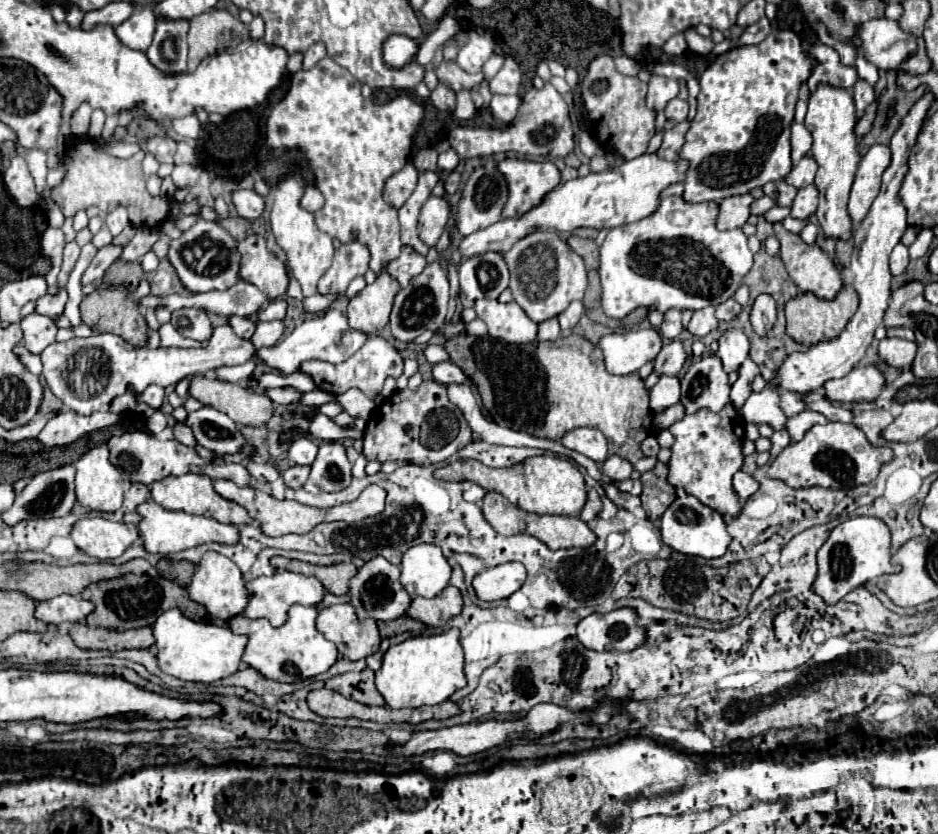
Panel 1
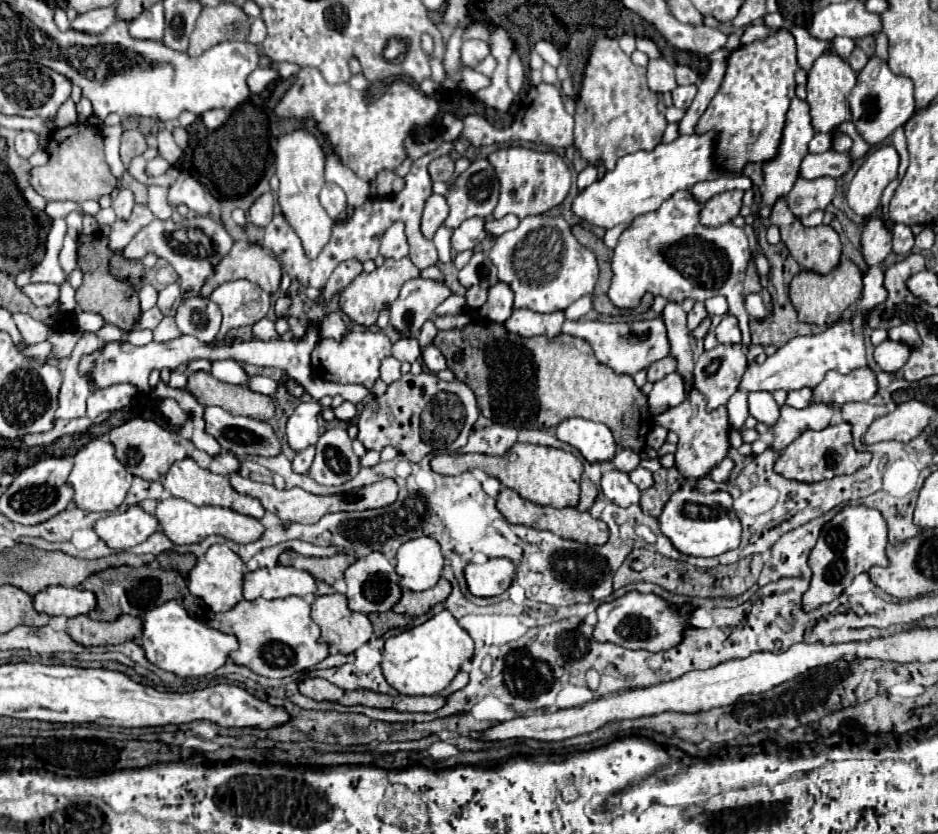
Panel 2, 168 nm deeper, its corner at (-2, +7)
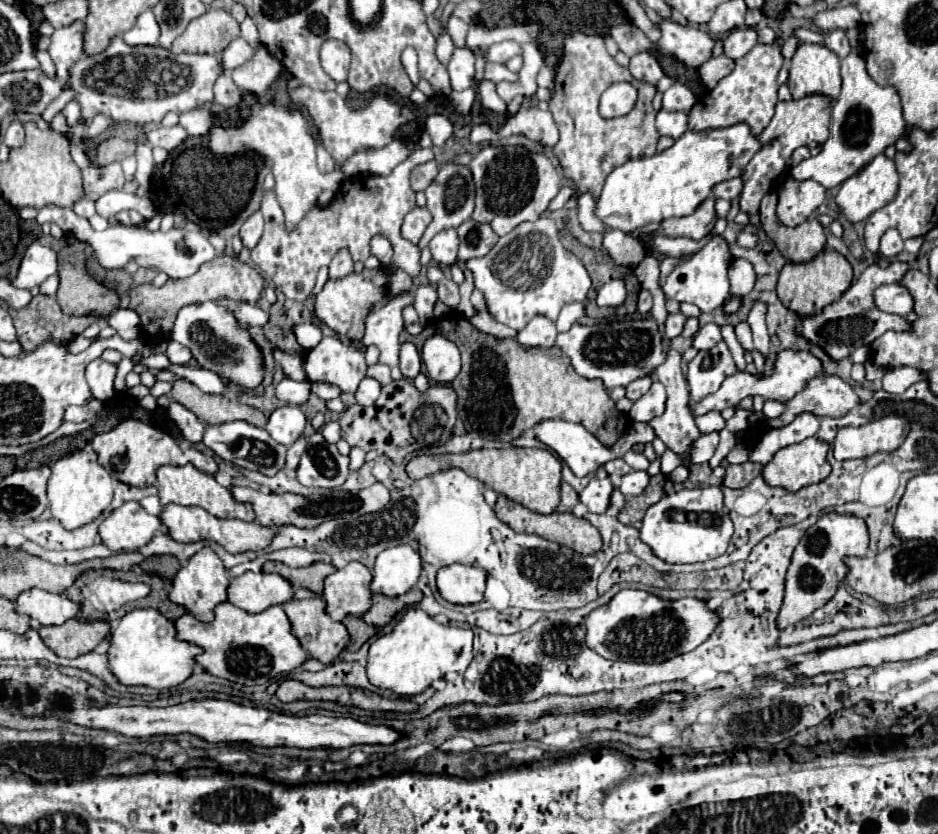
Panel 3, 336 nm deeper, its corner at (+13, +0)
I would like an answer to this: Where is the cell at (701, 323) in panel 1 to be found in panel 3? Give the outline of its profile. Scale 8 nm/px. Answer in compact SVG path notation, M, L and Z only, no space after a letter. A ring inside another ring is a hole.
M670 313L666 323L664 323L664 335L666 339L674 339L682 333L682 327L684 327L684 321L686 317L682 313Z

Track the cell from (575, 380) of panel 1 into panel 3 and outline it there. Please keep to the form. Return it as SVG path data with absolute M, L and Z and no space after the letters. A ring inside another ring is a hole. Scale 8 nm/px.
M448 313L444 319L434 319L434 323L416 337L404 329L400 341L412 341L420 349L432 333L444 335L460 347L462 371L452 381L452 389L458 395L458 415L466 429L476 431L484 439L514 441L540 421L564 419L580 423L600 443L610 447L628 429L628 415L616 409L616 403L608 397L602 381L580 377L558 347L526 349L516 339L496 339L478 331L460 313Z

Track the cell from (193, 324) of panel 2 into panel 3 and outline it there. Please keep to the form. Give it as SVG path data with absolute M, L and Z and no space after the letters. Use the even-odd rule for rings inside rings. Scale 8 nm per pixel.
M216 301L194 303L180 309L170 337L188 347L196 363L202 369L216 373L224 383L234 383L242 389L256 389L264 379L264 357L250 337L248 327L240 327L232 311L224 311Z

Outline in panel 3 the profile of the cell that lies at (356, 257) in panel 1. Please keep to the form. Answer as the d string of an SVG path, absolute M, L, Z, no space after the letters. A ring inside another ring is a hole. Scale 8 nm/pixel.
M418 149L418 151L412 151L408 155L408 159L402 161L386 177L382 177L382 175L348 177L340 185L336 199L332 199L332 203L328 203L328 207L320 207L320 205L312 207L312 211L308 211L308 215L304 215L304 219L292 231L286 229L284 211L282 211L274 191L264 191L260 211L264 215L266 227L264 227L264 235L262 235L260 243L252 249L252 261L266 277L272 279L272 283L288 299L304 301L316 285L318 269L322 265L330 265L336 251L346 247L346 249L350 249L354 261L366 261L370 255L370 239L374 235L382 233L392 243L393 264L398 269L406 271L410 277L416 277L422 269L420 249L414 243L402 239L400 225L402 225L402 219L406 217L406 213L416 207L414 191L410 187L410 171L416 165L426 163L430 159L434 159L432 149Z

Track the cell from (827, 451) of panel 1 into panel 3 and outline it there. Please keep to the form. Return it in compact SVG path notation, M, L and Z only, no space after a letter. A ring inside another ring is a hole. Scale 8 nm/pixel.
M818 437L782 447L772 461L764 465L762 477L768 485L782 487L786 491L798 491L812 483L820 483L830 475L826 453L828 443Z

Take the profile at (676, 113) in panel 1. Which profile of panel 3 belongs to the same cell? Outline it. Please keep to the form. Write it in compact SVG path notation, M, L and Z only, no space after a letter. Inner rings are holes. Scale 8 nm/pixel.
M674 83L668 91L664 91L664 101L662 101L662 109L666 111L684 111L688 113L696 103L694 93L684 85L684 83Z

